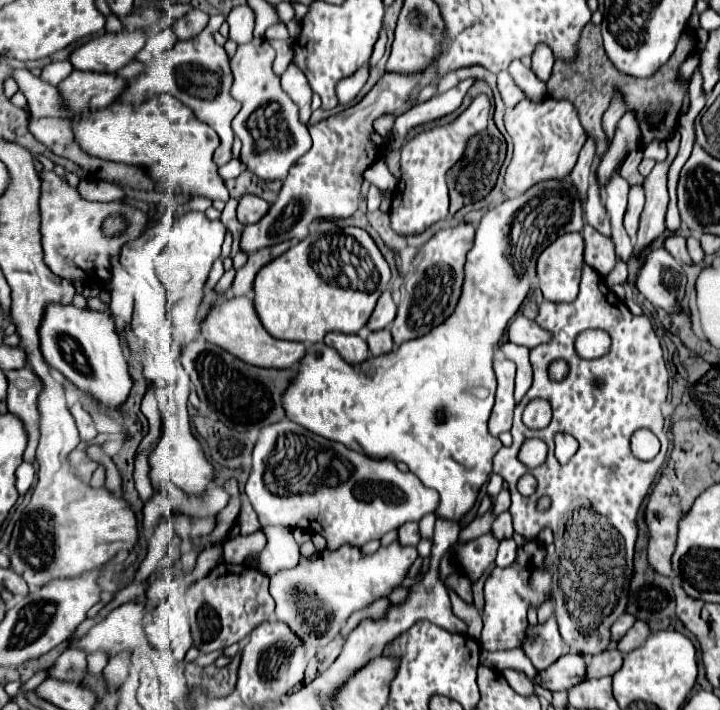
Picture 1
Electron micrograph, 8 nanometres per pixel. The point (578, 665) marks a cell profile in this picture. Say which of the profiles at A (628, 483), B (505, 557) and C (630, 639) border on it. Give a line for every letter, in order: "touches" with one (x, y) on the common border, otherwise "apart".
A: touches (576, 651)
B: apart
C: apart

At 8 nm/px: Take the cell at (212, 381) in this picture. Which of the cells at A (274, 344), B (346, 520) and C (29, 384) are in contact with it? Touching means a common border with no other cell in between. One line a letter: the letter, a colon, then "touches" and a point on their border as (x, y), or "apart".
A: touches (247, 362)
B: touches (271, 424)
C: apart

